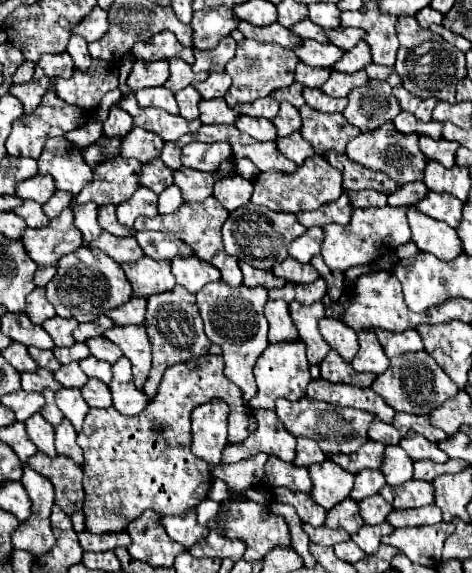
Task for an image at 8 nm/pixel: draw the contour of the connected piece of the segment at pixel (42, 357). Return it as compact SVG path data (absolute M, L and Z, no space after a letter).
M28 347L28 353L32 355L32 359L34 359L40 367L46 367L46 369L50 369L50 371L60 369L60 363L56 361L56 357L54 357L54 353L52 353L50 349L44 351L44 349L38 349L38 347Z

